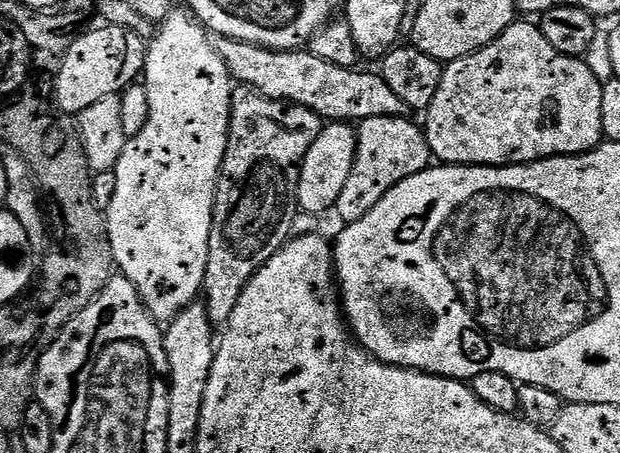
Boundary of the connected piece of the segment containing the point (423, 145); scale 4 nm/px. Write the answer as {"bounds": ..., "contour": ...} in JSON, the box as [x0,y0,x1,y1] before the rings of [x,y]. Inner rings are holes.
{"bounds":[334,117,432,224],"contour":[[[409,117],[405,118],[366,118],[357,123],[356,133],[358,147],[352,164],[352,172],[348,172],[348,184],[340,192],[340,200],[336,200],[334,210],[349,224],[368,216],[396,184],[408,180],[408,176],[416,176],[422,170],[429,170],[432,165],[430,145],[426,139],[425,129]]]}

